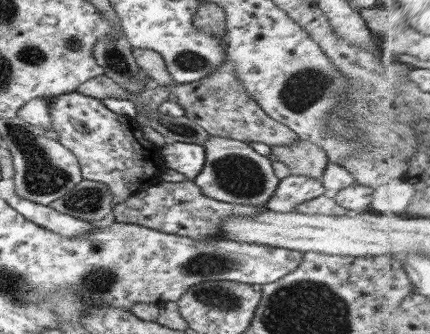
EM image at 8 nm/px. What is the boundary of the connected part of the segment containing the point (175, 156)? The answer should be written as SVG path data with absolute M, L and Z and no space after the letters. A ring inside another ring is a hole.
M176 142L161 148L162 159L169 169L182 173L193 181L205 165L205 149L192 142Z

